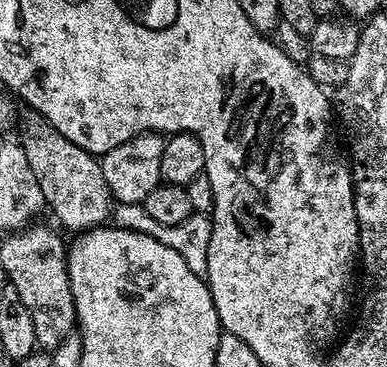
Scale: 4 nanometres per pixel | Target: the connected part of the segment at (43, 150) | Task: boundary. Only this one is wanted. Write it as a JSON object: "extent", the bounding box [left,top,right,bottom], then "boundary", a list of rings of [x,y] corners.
{"extent":[17,107,113,225],"boundary":[[[25,107],[20,110],[17,117],[17,129],[21,131],[19,142],[27,162],[30,163],[31,173],[37,173],[35,181],[40,189],[51,189],[53,195],[57,193],[56,201],[61,202],[61,207],[52,211],[54,218],[76,217],[79,223],[87,225],[104,222],[111,205],[113,206],[112,195],[103,180],[101,167],[97,165],[93,167],[93,171],[89,171],[92,152],[75,145],[53,128],[36,129],[32,121],[37,118],[37,111],[33,108]]]}

